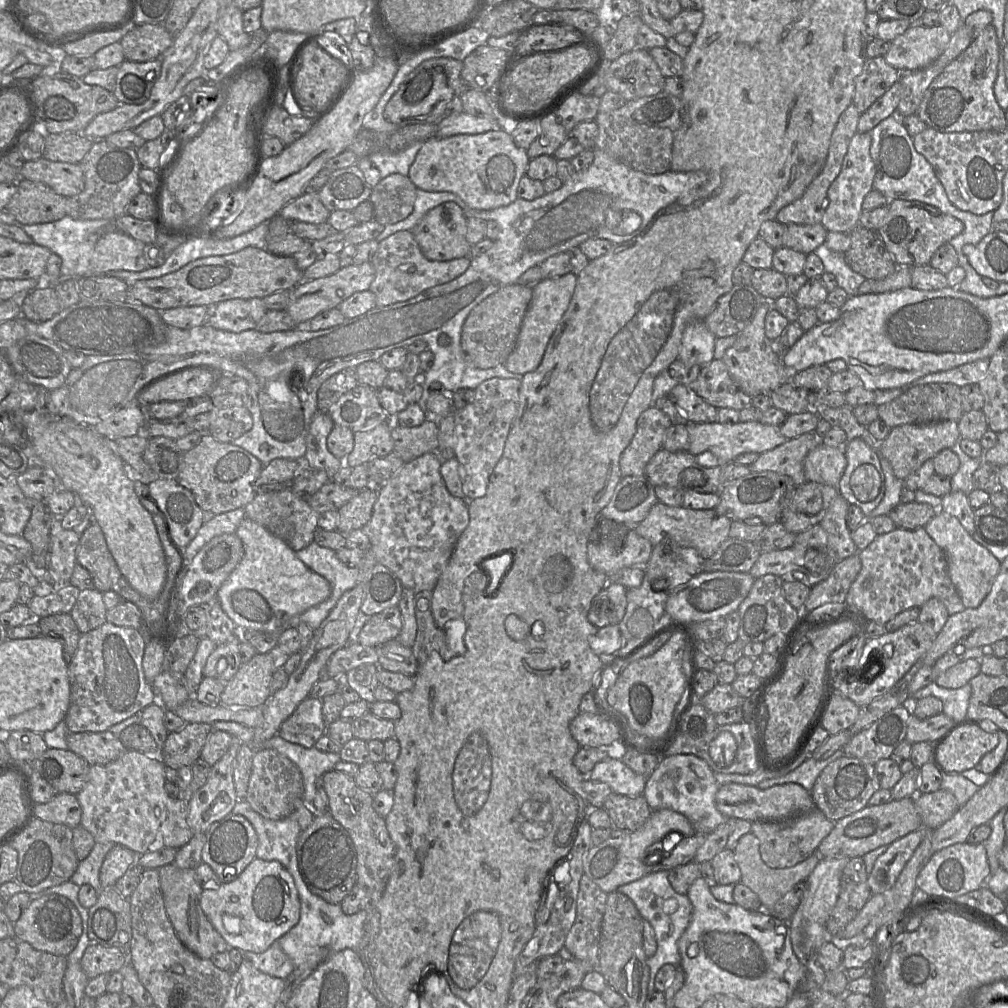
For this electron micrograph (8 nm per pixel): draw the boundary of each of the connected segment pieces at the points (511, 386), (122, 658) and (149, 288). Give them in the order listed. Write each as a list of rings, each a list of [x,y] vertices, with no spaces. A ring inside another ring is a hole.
[[[511,378],[486,380],[474,390],[474,397],[467,406],[453,412],[455,420],[454,457],[459,462],[459,473],[467,500],[481,498],[487,492],[490,475],[503,454],[508,434],[517,415],[520,384],[520,380]]]
[[[106,621],[102,626],[81,634],[73,660],[68,664],[70,682],[69,708],[64,718],[68,732],[103,732],[158,701],[151,683],[144,675],[143,655],[148,638],[141,629],[116,626]]]
[[[247,247],[233,254],[194,260],[159,278],[139,280],[129,288],[129,298],[163,311],[178,307],[208,306],[231,299],[263,299],[279,291],[291,291],[302,281],[303,272],[293,257],[276,256],[262,248]]]

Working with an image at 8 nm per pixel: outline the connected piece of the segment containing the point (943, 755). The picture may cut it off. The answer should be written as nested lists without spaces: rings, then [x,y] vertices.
[[[965,725],[955,729],[947,737],[933,744],[933,761],[942,772],[963,772],[975,768],[983,759],[985,763],[992,756],[986,755],[999,743],[997,734],[993,734],[974,725]]]

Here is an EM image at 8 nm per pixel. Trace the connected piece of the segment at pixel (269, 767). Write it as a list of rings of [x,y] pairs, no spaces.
[[[256,748],[245,796],[245,800],[254,811],[267,819],[282,819],[287,817],[287,812],[292,802],[297,798],[303,798],[303,793],[303,777],[294,762],[275,749]]]

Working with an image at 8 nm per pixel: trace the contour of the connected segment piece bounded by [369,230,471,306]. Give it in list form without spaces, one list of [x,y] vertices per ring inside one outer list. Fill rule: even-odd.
[[[398,231],[380,241],[372,259],[375,275],[369,289],[377,298],[377,306],[403,302],[428,288],[457,278],[468,269],[470,262],[469,256],[443,262],[431,261],[422,254],[412,231]]]

